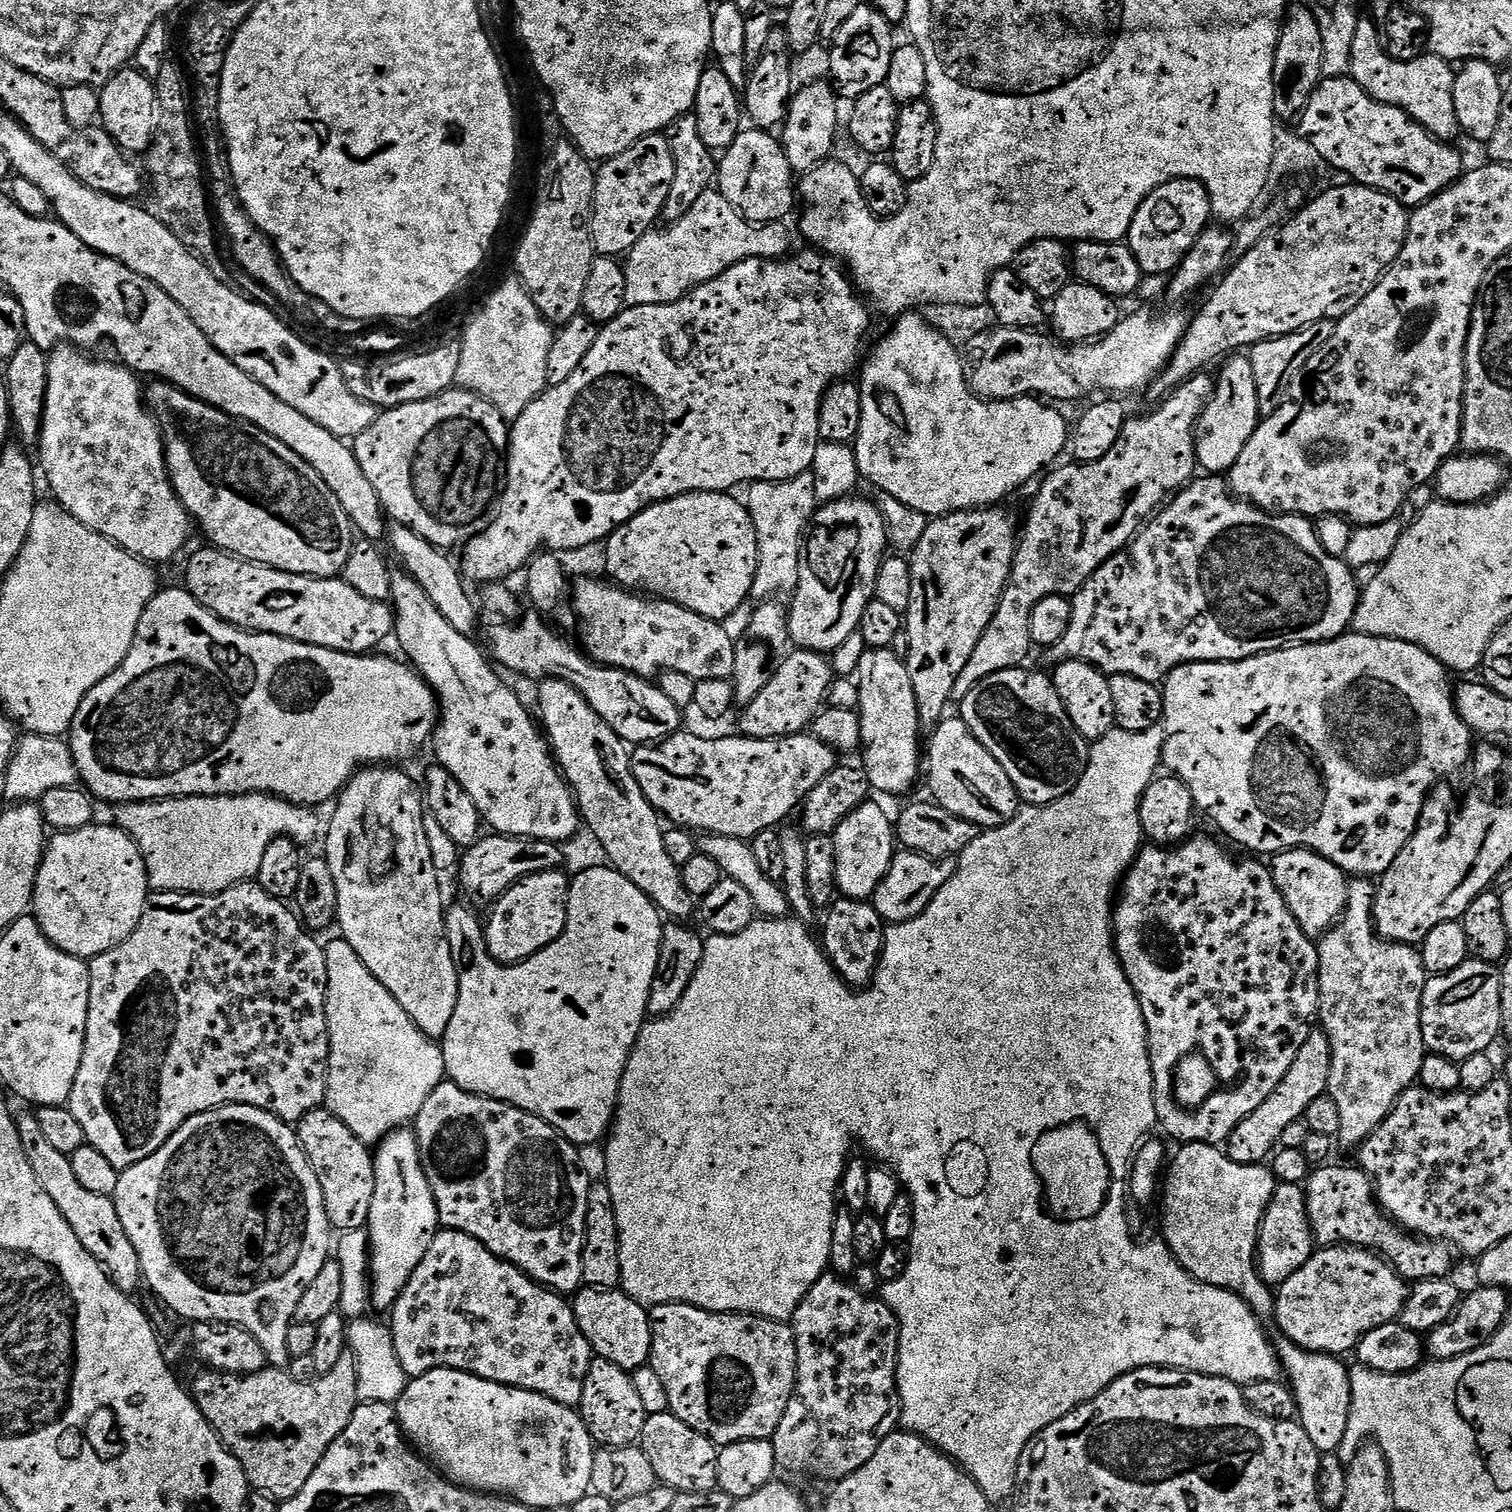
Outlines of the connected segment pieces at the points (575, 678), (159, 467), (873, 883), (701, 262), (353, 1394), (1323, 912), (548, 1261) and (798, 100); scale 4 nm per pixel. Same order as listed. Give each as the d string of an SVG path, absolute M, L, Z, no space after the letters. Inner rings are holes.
M530 608L520 622L510 626L508 622L496 622L488 630L491 657L508 670L526 678L541 682L545 678L561 678L571 684L585 698L596 714L612 728L624 743L646 746L681 729L682 710L666 696L663 689L645 677L621 668L597 664L578 648L562 642L547 626L545 615Z
M70 344L51 349L44 417L38 441L38 464L43 479L44 476L48 479L56 495L53 496L55 503L78 518L82 526L125 548L131 556L160 566L163 560L172 560L183 550L188 535L194 529L194 521L172 485L162 425L146 407L142 384L140 388L141 377L119 362L111 364L108 360L95 360L92 356L95 355Z
M872 803L859 804L831 833L836 855L836 887L841 897L850 900L871 901L898 848L893 817L888 817L882 805Z
M719 191L704 192L683 218L669 227L672 228L669 232L647 232L627 252L622 264L626 282L625 305L633 308L673 304L738 262L755 256L763 256L766 260L787 257L793 251L787 226L784 222L752 224Z
M350 1350L342 1353L341 1360L332 1373L316 1380L316 1388L312 1384L303 1384L302 1381L287 1376L288 1374L287 1371L271 1366L244 1375L216 1368L202 1368L192 1384L190 1383L190 1391L197 1406L219 1434L224 1447L244 1467L249 1485L257 1493L271 1496L277 1502L294 1499L302 1486L306 1486L318 1462L322 1462L326 1450L352 1421L352 1415L360 1400L360 1391L356 1388L356 1355Z
M1291 848L1275 853L1271 857L1270 867L1278 890L1286 898L1286 906L1290 906L1290 914L1294 914L1304 933L1319 938L1331 931L1333 925L1344 915L1348 897L1350 880L1344 871L1334 866L1334 862L1322 858L1322 854L1308 848Z
M450 1082L440 1084L432 1093L434 1098L442 1100L434 1112L440 1110L438 1116L446 1116L446 1122L438 1130L434 1142L426 1150L420 1150L441 1225L450 1232L470 1234L470 1238L482 1242L486 1250L521 1268L545 1288L561 1294L579 1292L584 1284L584 1235L590 1187L590 1179L580 1165L581 1149L542 1118L523 1112L512 1104L504 1104L504 1172L486 1172L488 1162L496 1156L490 1156L490 1142L484 1126L460 1106L460 1098L448 1098L444 1090L450 1090Z
M816 80L793 95L788 106L788 118L782 125L782 143L786 158L796 174L813 172L819 164L833 155L832 147L836 144L836 123L840 120L840 112L836 109L837 93L833 85L825 80Z

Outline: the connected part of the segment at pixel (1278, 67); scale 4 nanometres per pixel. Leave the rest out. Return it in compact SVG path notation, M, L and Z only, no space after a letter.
M1302 2L1291 3L1281 24L1278 50L1275 54L1275 112L1277 119L1292 121L1303 112L1323 75L1323 40L1320 26L1311 8Z

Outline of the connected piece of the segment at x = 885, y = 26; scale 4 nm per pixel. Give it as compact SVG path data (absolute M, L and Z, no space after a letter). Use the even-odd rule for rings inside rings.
M862 2L854 14L842 22L835 36L831 37L832 53L828 56L828 68L832 71L831 79L843 99L845 96L848 102L854 102L862 94L881 87L887 81L892 54L898 47L898 40L892 37L892 28L893 25L877 8Z

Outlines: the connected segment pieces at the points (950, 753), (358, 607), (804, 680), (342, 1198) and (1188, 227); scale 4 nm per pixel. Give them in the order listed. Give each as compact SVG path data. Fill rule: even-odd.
M945 718L931 736L932 741L926 744L926 780L928 776L931 799L935 803L958 818L966 818L966 822L974 822L982 830L1009 824L1020 813L1022 801L1014 782L1010 782L1010 774L1006 774L1002 762L974 738L964 720Z
M204 546L201 552L189 558L184 568L184 580L188 593L203 608L210 610L219 620L242 628L245 632L265 632L271 636L296 640L299 644L313 644L335 652L357 654L368 654L379 649L376 647L394 632L391 603L365 598L342 578L320 580L316 576L290 574L277 568L267 568L265 564L255 564L252 560L242 560L215 546Z
M793 651L762 692L740 712L739 731L755 740L782 740L785 736L803 733L825 707L833 681L834 673L827 655Z
M317 1110L306 1114L298 1125L300 1145L308 1156L322 1186L328 1221L337 1233L359 1232L368 1223L376 1189L376 1161L369 1145L355 1136L333 1112Z
M1171 180L1152 191L1142 202L1132 219L1126 243L1145 277L1167 277L1183 262L1184 256L1209 227L1208 220L1212 219L1212 199L1203 184L1196 180Z

